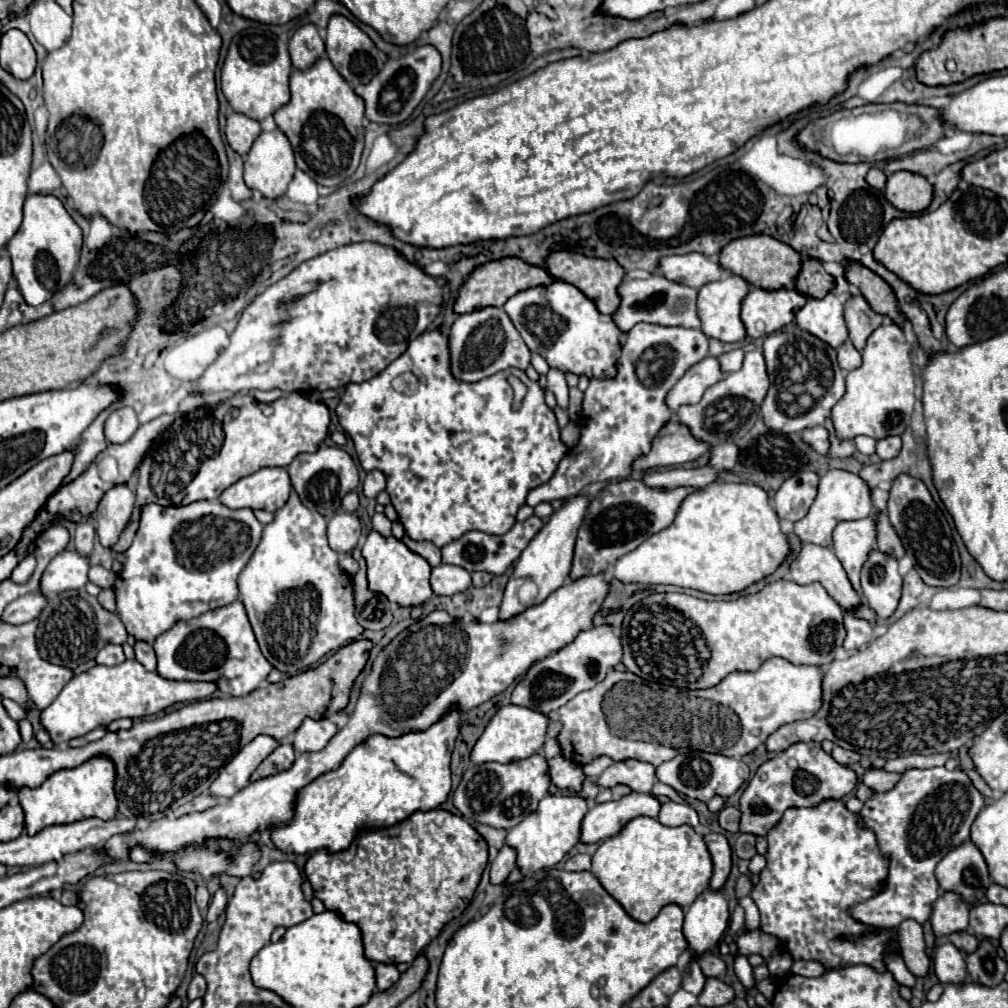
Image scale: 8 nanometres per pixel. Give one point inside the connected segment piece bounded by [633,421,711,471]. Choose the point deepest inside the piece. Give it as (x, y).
(674, 445)

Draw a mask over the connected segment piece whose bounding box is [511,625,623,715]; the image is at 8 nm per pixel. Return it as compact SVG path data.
M609 625L585 629L575 637L573 643L569 643L563 649L551 653L549 657L533 663L529 667L529 671L525 673L525 677L515 685L515 689L511 693L511 703L547 715L547 713L563 707L579 691L591 689L599 681L603 681L607 671L611 671L621 661L621 655L623 655L621 641Z

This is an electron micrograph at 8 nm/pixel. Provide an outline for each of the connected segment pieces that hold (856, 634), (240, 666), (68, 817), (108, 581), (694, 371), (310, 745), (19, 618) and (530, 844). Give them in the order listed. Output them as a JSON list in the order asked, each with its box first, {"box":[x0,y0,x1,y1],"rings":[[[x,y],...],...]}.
[{"box":[845,609,873,649],"rings":[[[845,609],[845,629],[847,629],[847,637],[845,637],[845,649],[859,649],[865,647],[871,639],[873,639],[873,625],[867,619],[855,617],[853,609]]]},{"box":[153,601,273,697],"rings":[[[241,601],[207,611],[189,621],[177,621],[169,631],[155,639],[153,647],[159,659],[157,673],[161,677],[181,681],[209,681],[215,683],[221,693],[231,697],[255,691],[273,669],[255,641]]]},{"box":[19,757,117,835],"rings":[[[93,757],[79,767],[73,769],[59,769],[49,775],[37,789],[21,787],[19,789],[19,803],[25,813],[25,829],[29,835],[37,835],[41,829],[49,825],[61,823],[75,823],[87,817],[99,819],[113,819],[117,813],[117,799],[115,799],[115,767],[107,757]]]},{"box":[89,567,115,587],"rings":[[[91,567],[89,569],[89,581],[99,585],[99,587],[113,587],[113,581],[115,581],[115,573],[105,569],[105,567]]]},{"box":[665,357,725,417],"rings":[[[707,357],[693,367],[687,369],[687,373],[671,387],[671,391],[665,395],[665,405],[673,411],[673,417],[681,405],[697,403],[705,389],[715,385],[719,379],[723,379],[725,373],[721,373],[719,363],[715,357]]]},{"box":[291,717,337,753],"rings":[[[307,717],[301,723],[301,727],[293,733],[291,741],[293,741],[295,751],[299,751],[299,753],[321,751],[329,743],[329,739],[335,735],[335,731],[337,731],[337,725],[331,719],[323,717],[319,721],[315,721],[315,719]]]},{"box":[3,591,47,625],"rings":[[[41,591],[23,595],[23,597],[19,597],[7,605],[7,609],[3,613],[3,621],[11,623],[11,625],[27,623],[27,621],[35,619],[43,611],[45,605],[47,605],[47,597]]]},{"box":[507,793,589,873],"rings":[[[579,793],[573,795],[547,795],[539,807],[523,819],[523,823],[515,825],[507,833],[507,843],[517,849],[517,865],[523,873],[529,871],[539,871],[539,869],[551,869],[555,867],[567,851],[579,841],[579,831],[581,831],[581,821],[589,809],[589,801],[581,797]]]}]

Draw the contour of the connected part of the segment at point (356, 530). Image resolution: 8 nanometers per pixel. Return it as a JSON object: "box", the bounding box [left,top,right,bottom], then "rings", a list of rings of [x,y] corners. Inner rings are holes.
{"box":[327,511,361,553],"rings":[[[339,511],[327,519],[329,545],[337,553],[347,553],[353,547],[357,547],[359,535],[361,535],[361,521],[357,515]]]}

